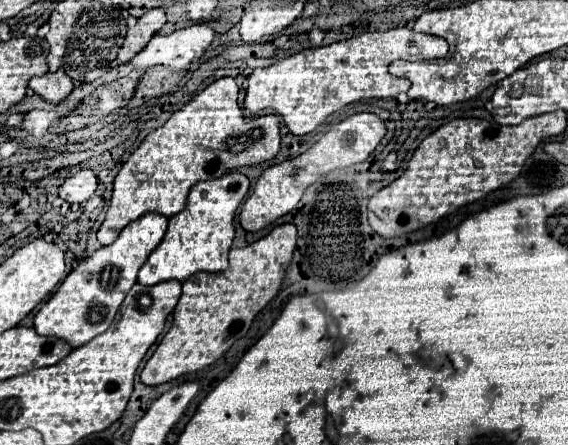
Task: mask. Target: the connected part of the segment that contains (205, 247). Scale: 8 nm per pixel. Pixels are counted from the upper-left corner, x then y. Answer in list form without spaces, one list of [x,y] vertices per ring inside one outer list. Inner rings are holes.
[[[228,173],[212,181],[200,181],[190,189],[186,207],[170,217],[162,243],[150,253],[138,273],[138,283],[156,285],[168,279],[186,281],[196,271],[222,271],[228,267],[228,251],[234,239],[234,215],[246,197],[250,181],[242,173]]]

